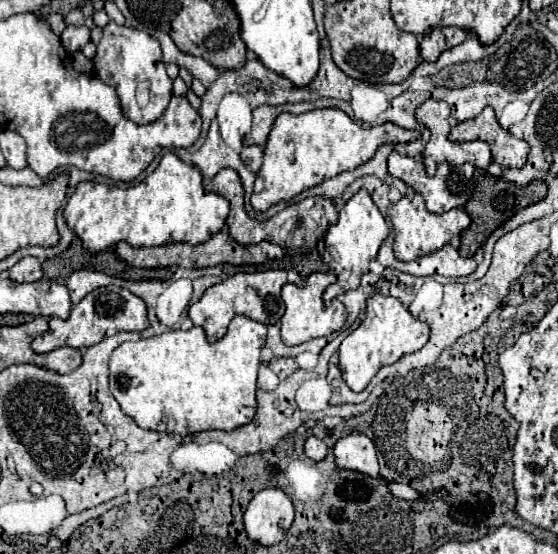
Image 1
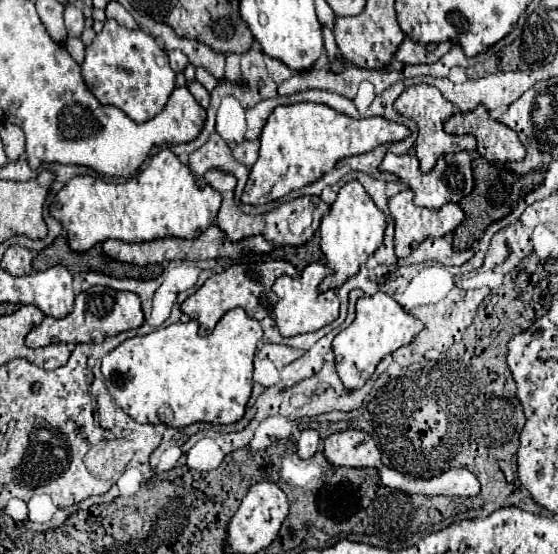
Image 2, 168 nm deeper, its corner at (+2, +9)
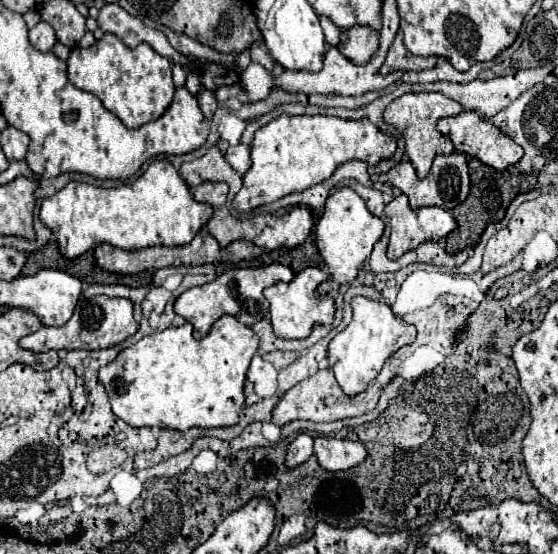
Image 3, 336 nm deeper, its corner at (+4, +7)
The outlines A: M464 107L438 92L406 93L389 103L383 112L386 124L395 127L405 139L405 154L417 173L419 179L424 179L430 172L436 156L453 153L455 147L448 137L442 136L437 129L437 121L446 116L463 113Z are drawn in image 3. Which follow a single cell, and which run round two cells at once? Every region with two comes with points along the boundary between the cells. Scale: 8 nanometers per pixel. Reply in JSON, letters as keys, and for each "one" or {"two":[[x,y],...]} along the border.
{"A":"one"}

